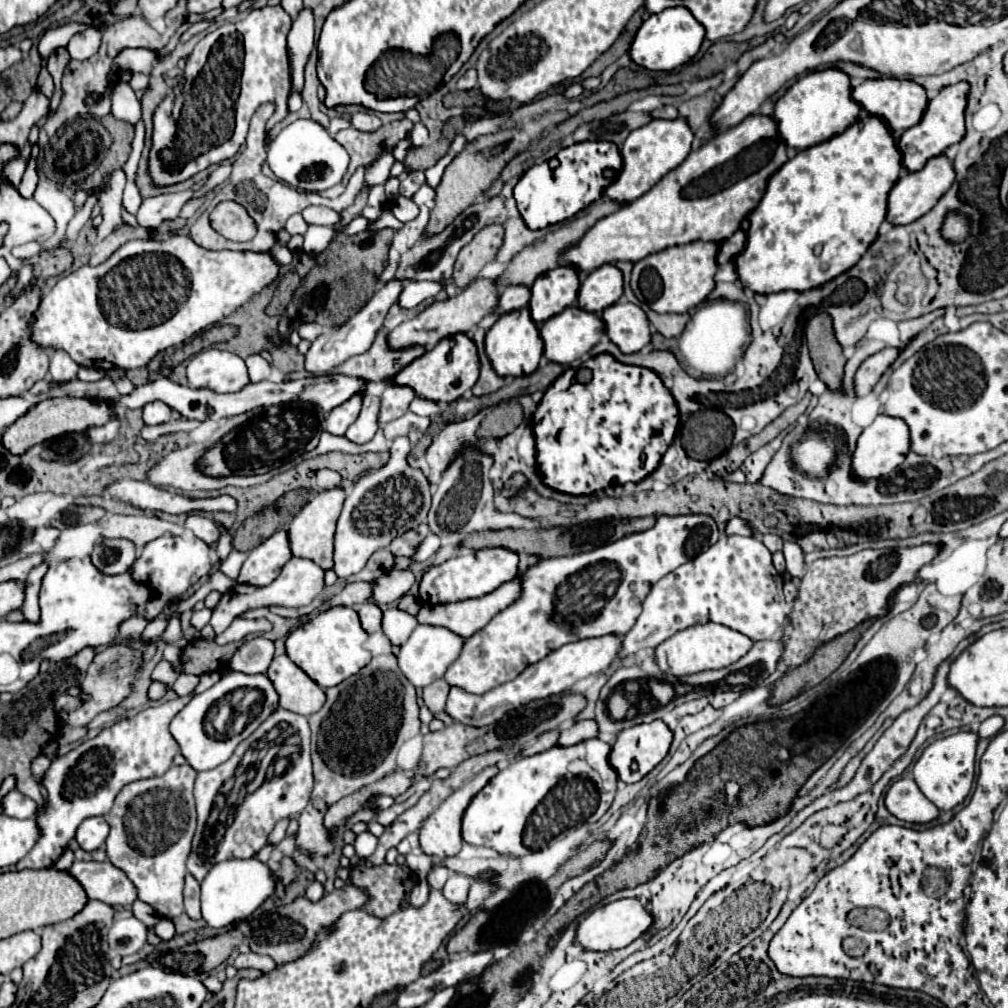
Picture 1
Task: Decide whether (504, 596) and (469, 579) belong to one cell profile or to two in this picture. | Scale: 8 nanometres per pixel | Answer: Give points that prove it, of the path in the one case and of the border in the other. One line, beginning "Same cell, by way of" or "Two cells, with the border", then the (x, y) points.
Two cells, with the border (438, 604), (462, 602), (462, 600), (479, 598), (480, 596), (490, 594), (490, 592), (494, 592), (502, 584), (515, 578), (519, 570)

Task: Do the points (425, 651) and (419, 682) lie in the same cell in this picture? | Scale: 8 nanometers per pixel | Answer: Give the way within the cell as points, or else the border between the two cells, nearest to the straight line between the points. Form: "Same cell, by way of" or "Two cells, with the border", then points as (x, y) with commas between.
Same cell, by way of (418, 667)

